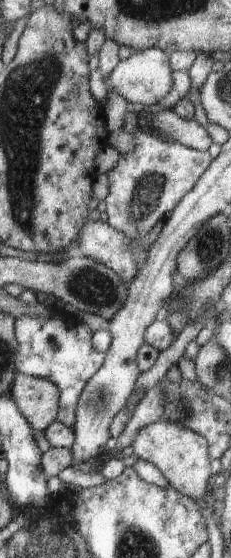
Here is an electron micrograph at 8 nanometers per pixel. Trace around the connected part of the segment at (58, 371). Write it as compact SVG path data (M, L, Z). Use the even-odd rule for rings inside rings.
M59 305L48 307L47 317L25 315L18 318L17 321L16 368L18 373L33 378L50 380L58 388L60 392L60 410L57 415L57 422L60 422L63 426L68 426L68 428L73 428L76 425L77 402L80 400L85 386L105 363L105 354L92 347L92 335L93 333L77 316L61 311Z

